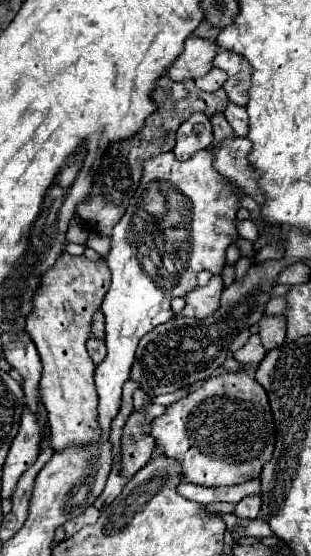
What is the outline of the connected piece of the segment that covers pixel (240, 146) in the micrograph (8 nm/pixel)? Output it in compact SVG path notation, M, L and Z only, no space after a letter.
M234 136L232 140L224 140L224 144L214 150L214 168L260 204L260 192L256 192L256 172L252 172L252 166L248 164L250 150L252 144L248 138Z

